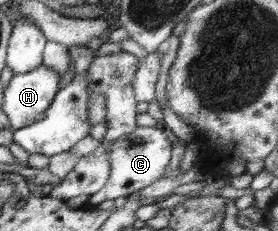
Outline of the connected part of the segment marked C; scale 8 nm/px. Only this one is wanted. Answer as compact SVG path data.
M137 126L132 133L127 133L123 139L110 142L108 149L111 163L110 177L100 191L91 195L90 205L98 206L106 199L115 200L117 197L130 197L135 192L152 185L155 181L168 178L171 175L168 165L172 159L172 141L168 139L168 135L162 129Z

